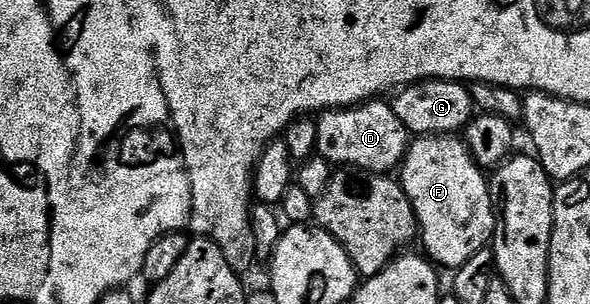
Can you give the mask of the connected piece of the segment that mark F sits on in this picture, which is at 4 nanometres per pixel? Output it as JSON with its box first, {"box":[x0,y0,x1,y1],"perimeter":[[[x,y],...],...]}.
{"box":[400,135,496,271],"perimeter":[[[451,135],[449,137],[418,137],[417,139],[411,140],[410,148],[406,151],[406,158],[402,160],[400,166],[400,184],[402,190],[408,195],[408,199],[412,203],[414,208],[414,214],[418,220],[418,231],[420,234],[420,245],[424,250],[425,256],[429,258],[435,266],[444,268],[447,271],[453,271],[464,267],[464,263],[468,263],[468,259],[472,259],[472,255],[476,255],[476,251],[487,248],[493,242],[494,239],[494,226],[496,224],[496,210],[494,208],[494,198],[490,196],[490,187],[488,184],[487,174],[481,169],[481,167],[475,163],[474,157],[470,154],[470,148],[466,146],[465,140],[461,136]]]}

